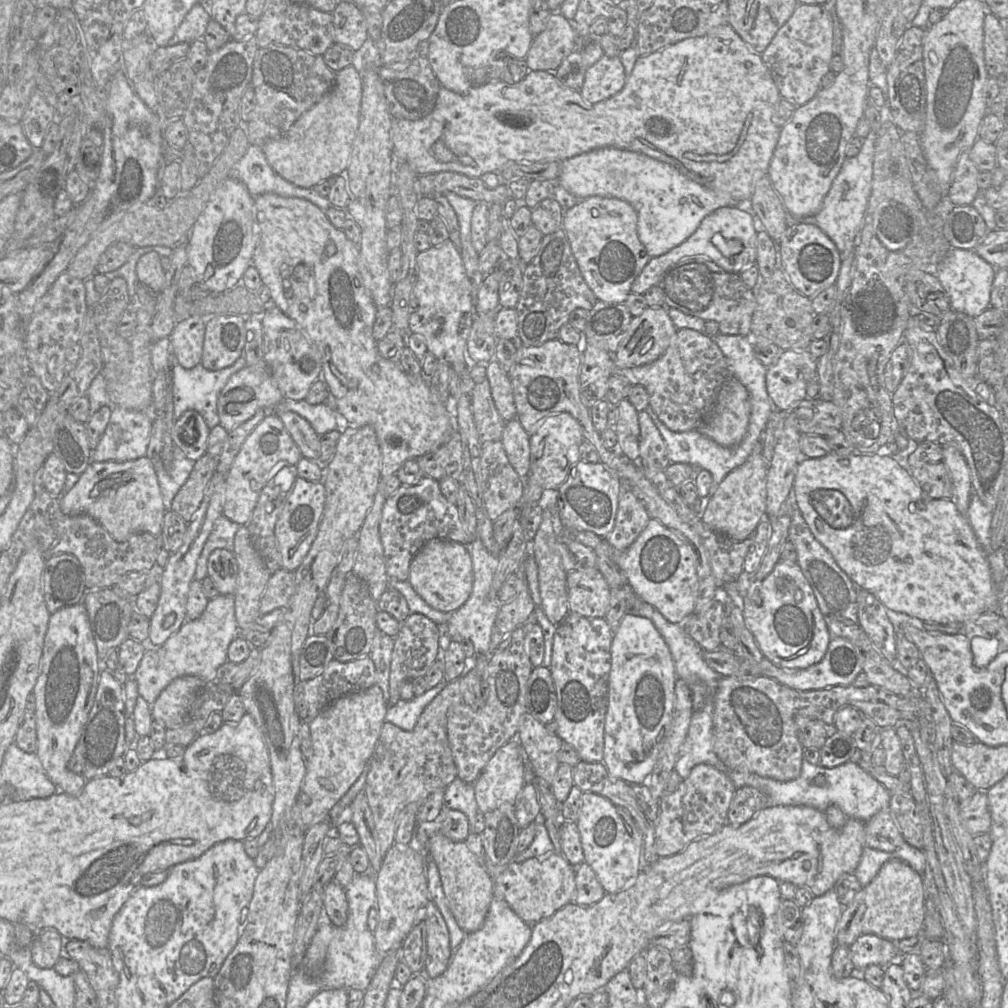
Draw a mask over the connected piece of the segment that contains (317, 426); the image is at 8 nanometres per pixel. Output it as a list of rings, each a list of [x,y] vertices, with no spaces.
[[[284,398],[275,408],[273,413],[285,411],[295,412],[306,419],[318,435],[337,430],[337,411],[333,411],[325,403],[311,405],[303,400]]]

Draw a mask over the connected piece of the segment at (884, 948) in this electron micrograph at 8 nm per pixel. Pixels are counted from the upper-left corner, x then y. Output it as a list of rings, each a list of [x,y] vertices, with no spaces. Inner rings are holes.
[[[874,934],[859,936],[850,946],[850,959],[856,973],[870,965],[888,966],[893,960],[901,959],[894,942]]]

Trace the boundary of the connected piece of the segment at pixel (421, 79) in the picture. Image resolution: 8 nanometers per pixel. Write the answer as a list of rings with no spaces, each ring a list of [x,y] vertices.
[[[415,57],[404,64],[382,65],[378,69],[378,75],[392,118],[416,121],[433,112],[441,85],[432,70],[428,57]]]

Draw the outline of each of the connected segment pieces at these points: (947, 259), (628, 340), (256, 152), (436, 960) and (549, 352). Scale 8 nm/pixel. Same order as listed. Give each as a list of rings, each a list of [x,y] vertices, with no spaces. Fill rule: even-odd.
[[[950,248],[938,264],[936,276],[949,296],[951,308],[975,318],[991,307],[991,288],[996,270],[974,250]]]
[[[647,307],[642,314],[632,318],[626,336],[613,354],[614,366],[632,368],[657,360],[667,350],[677,330],[666,307]]]
[[[249,144],[244,156],[234,165],[231,177],[243,183],[253,197],[273,193],[282,197],[306,199],[323,211],[326,211],[332,206],[327,197],[319,195],[314,189],[298,187],[278,175],[267,162],[262,148],[255,145]]]
[[[429,901],[422,909],[420,921],[425,921],[427,929],[427,955],[424,971],[428,979],[434,979],[445,972],[450,962],[453,953],[450,946],[450,935],[440,911],[432,901]]]
[[[559,339],[547,341],[540,346],[522,346],[517,349],[514,363],[507,372],[513,389],[517,419],[524,430],[531,435],[547,417],[561,412],[569,413],[580,424],[584,440],[595,447],[600,462],[622,483],[633,477],[636,465],[624,454],[615,454],[604,446],[600,433],[593,426],[590,409],[580,400],[579,371],[582,353],[582,345],[569,345]]]

